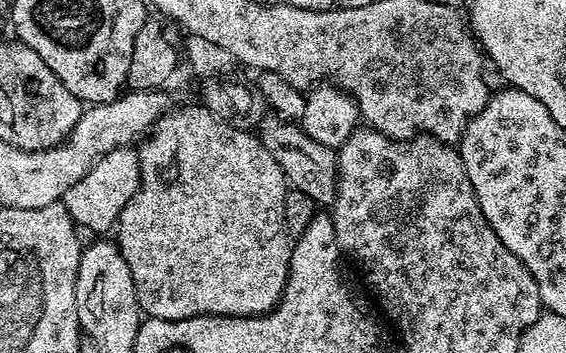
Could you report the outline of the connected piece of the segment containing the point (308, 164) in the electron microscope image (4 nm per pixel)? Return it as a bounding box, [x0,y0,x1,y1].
[259,117,337,205]

